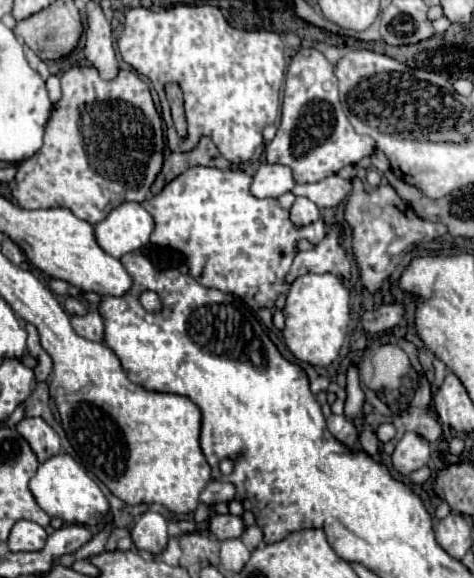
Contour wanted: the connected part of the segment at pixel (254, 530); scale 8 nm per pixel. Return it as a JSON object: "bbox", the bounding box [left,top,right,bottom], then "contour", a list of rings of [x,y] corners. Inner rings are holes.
{"bbox":[241,524,263,550],"contour":[[[253,524],[253,526],[249,526],[245,532],[243,532],[243,536],[241,536],[241,540],[249,546],[249,550],[255,550],[261,542],[263,542],[263,534],[261,534],[261,528],[257,526],[257,524]]]}

